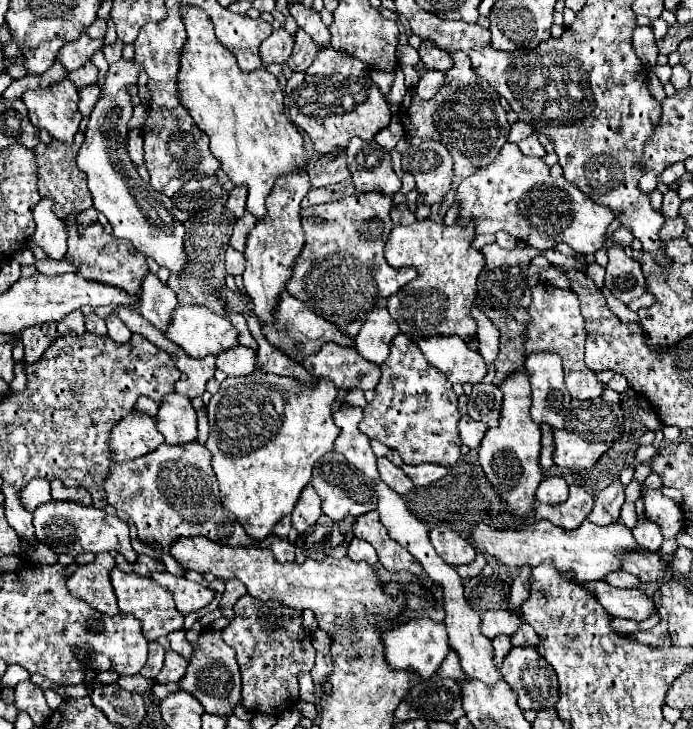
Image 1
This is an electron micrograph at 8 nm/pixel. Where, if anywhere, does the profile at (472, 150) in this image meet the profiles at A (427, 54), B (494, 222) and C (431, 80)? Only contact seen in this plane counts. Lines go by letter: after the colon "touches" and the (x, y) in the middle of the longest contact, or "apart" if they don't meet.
A: touches (453, 62)
B: touches (477, 169)
C: touches (434, 93)

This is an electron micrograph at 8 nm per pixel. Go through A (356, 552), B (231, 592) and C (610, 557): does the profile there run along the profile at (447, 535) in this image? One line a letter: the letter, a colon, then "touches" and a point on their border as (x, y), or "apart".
A: apart
B: apart
C: touches (474, 546)

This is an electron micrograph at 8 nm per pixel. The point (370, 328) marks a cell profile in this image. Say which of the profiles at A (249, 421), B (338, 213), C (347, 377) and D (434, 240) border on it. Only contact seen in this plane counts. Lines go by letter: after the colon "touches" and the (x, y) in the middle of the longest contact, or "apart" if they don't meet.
A: apart
B: touches (371, 310)
C: touches (365, 358)
D: touches (393, 318)

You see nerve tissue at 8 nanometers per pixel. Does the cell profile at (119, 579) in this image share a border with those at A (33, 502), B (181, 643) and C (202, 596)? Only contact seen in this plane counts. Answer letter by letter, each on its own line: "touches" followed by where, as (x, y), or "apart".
A: apart
B: touches (174, 631)
C: touches (169, 593)

